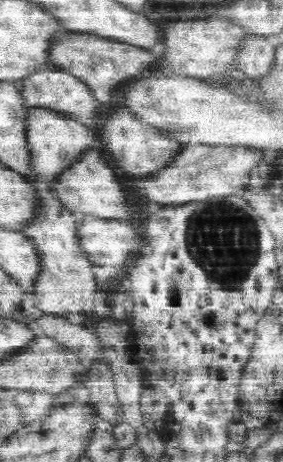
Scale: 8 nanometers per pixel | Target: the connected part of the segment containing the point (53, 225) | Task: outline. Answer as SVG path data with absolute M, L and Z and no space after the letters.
M33 178L38 186L42 204L46 215L40 215L30 223L26 230L30 236L34 236L39 247L44 253L44 271L38 275L38 285L32 291L33 303L42 314L53 315L66 320L66 323L79 324L83 326L92 326L95 319L104 314L103 305L116 285L116 275L108 275L103 272L98 265L90 260L90 254L83 249L82 236L80 236L80 227L82 227L82 217L66 208L62 201L54 199L50 193L50 187L38 178Z

